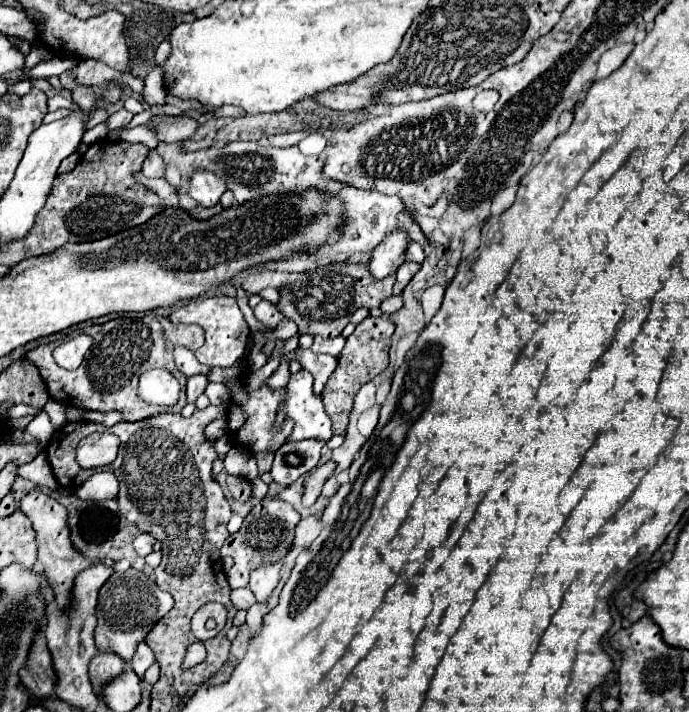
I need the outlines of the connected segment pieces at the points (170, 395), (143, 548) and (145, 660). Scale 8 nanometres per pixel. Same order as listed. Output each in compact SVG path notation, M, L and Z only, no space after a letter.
M151 369L141 375L137 393L149 405L171 407L178 401L180 385L165 369Z
M141 533L141 535L137 535L135 541L133 541L133 549L135 549L135 553L137 553L139 557L147 557L147 555L153 551L153 543L155 543L153 535Z
M141 643L141 645L137 647L137 651L135 651L135 657L131 657L131 669L133 669L139 677L143 677L143 673L149 669L149 665L151 665L153 661L155 661L153 651L149 649L147 643Z

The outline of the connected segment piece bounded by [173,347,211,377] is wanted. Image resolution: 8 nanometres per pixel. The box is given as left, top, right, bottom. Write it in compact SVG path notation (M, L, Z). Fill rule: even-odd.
M175 347L173 359L175 359L177 369L179 369L185 377L199 375L199 373L201 373L201 375L207 375L209 369L211 369L211 367L207 367L207 365L201 365L201 363L195 359L193 351L189 351L189 349L185 349L185 347Z

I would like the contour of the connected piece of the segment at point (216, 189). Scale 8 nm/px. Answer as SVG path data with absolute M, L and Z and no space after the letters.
M197 171L189 181L189 197L193 197L203 207L215 207L225 191L225 181L209 171Z

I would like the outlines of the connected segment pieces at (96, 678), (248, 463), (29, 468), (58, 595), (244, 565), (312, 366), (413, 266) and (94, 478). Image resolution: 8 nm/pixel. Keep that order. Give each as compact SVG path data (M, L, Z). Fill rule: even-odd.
M95 653L89 665L89 677L95 691L99 691L105 683L115 679L119 673L123 673L125 661L121 657L115 657L115 653Z
M229 451L223 459L224 470L231 475L245 477L245 479L253 480L257 477L257 463L253 459L253 455L243 453L243 451Z
M45 452L39 454L33 461L20 465L17 470L17 475L43 488L51 490L59 488Z
M33 489L21 499L21 511L33 521L33 529L37 533L37 551L39 551L37 567L43 571L47 581L51 581L57 605L65 607L69 601L67 597L69 597L75 577L83 569L93 565L93 561L89 561L81 553L77 553L77 549L73 549L71 539L69 539L69 527L67 527L67 509L63 509L63 505L59 505L55 499L47 497L43 491Z
M265 497L257 507L253 507L253 511L245 517L241 531L231 535L221 547L221 553L235 559L235 565L231 567L231 571L227 575L231 589L245 587L249 583L249 573L253 567L259 567L259 565L271 563L271 561L281 561L291 547L293 533L295 533L293 529L297 523L299 523L299 513L289 503L285 503L277 497L273 497L273 499Z
M311 349L307 351L299 351L299 353L291 353L291 359L301 361L303 369L311 371L315 383L313 383L313 393L321 395L329 375L335 371L337 367L337 357L333 355L321 355L321 353L313 353Z
M403 263L399 269L397 269L397 281L395 281L395 287L393 287L393 295L401 295L403 289L407 287L407 283L413 279L413 275L421 269L419 263Z
M99 471L91 475L79 489L77 497L79 499L89 499L89 501L107 501L115 499L119 493L119 481L111 471Z

